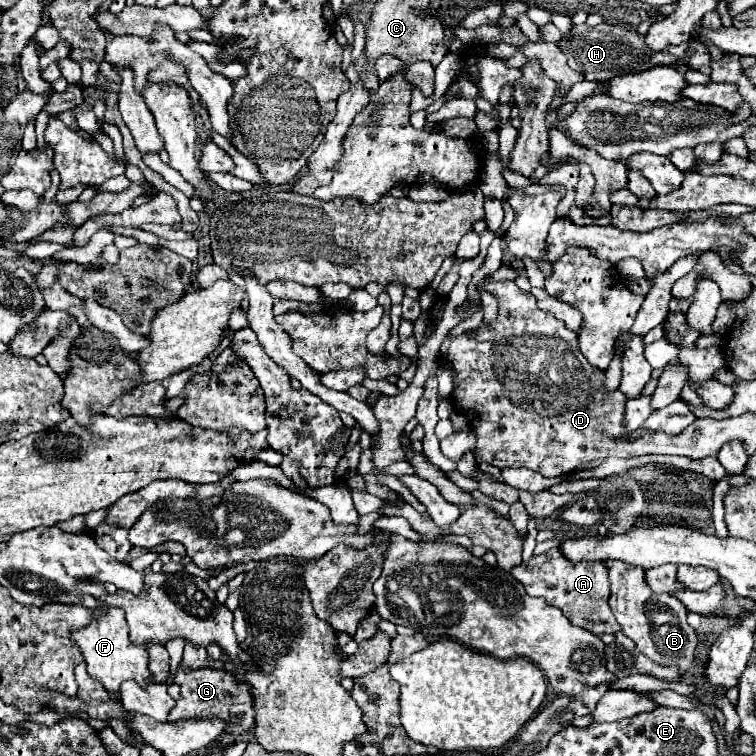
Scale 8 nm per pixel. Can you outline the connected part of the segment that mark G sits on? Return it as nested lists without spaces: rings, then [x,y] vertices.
[[[200,668],[194,672],[182,672],[178,670],[176,684],[180,684],[180,700],[172,708],[168,722],[176,720],[198,720],[208,716],[218,716],[228,722],[228,734],[242,734],[254,726],[254,708],[252,708],[252,688],[244,684],[244,680],[238,680],[234,672],[222,668]]]

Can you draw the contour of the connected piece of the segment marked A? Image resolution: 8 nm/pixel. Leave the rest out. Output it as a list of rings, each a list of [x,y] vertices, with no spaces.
[[[552,548],[540,556],[532,556],[530,562],[522,562],[510,572],[518,582],[524,584],[530,596],[542,596],[550,606],[560,608],[566,618],[574,626],[582,626],[592,630],[596,636],[606,632],[616,634],[622,632],[620,624],[612,616],[608,598],[610,598],[610,580],[608,566],[604,562],[586,562],[586,564],[570,564],[558,548]]]

